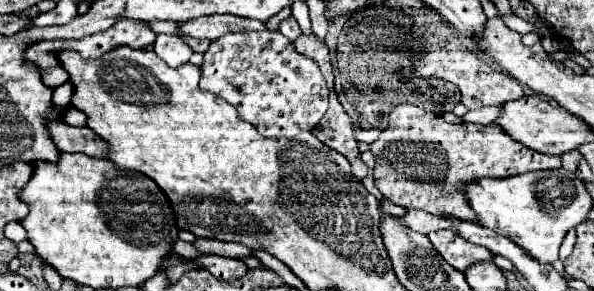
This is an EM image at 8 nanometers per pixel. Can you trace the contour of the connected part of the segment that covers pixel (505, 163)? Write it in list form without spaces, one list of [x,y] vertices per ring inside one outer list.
[[[398,104],[390,112],[388,128],[380,134],[376,142],[370,146],[372,154],[376,156],[374,166],[374,180],[378,190],[394,204],[406,206],[406,208],[420,208],[430,214],[442,216],[454,216],[466,222],[472,222],[472,208],[468,208],[468,198],[464,196],[464,184],[468,178],[504,178],[504,176],[516,176],[526,174],[534,170],[554,170],[560,168],[560,156],[544,156],[540,152],[532,152],[524,144],[518,144],[512,140],[498,124],[448,124],[438,114],[424,112],[416,104]]]

